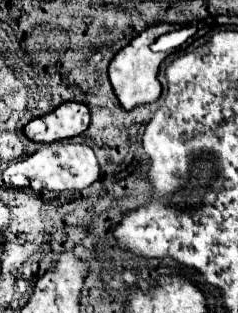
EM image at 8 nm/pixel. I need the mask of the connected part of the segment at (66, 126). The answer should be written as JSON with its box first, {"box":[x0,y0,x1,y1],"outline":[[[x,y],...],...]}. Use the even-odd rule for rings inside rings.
{"box":[23,102,89,142],"outline":[[[65,102],[53,112],[31,120],[23,134],[33,142],[57,142],[79,136],[89,126],[89,110],[81,102]]]}

